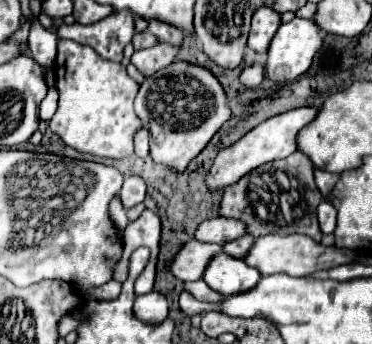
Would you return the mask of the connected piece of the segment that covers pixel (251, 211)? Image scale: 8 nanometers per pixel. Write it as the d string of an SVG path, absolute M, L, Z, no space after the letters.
M294 152L290 158L268 162L244 178L240 178L234 186L224 190L220 200L218 216L242 220L248 234L264 236L264 234L306 234L314 242L322 240L322 232L318 228L316 208L324 200L318 186L314 184L314 168L312 162L302 154Z

